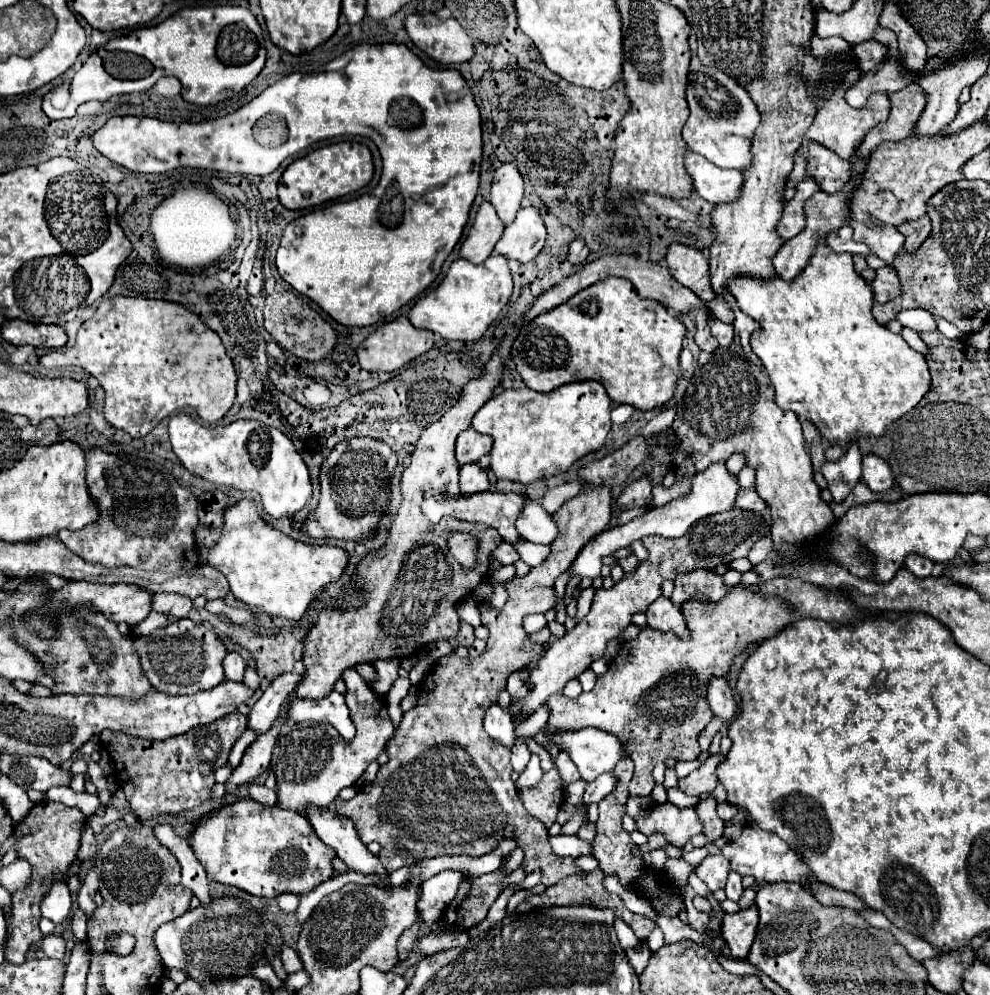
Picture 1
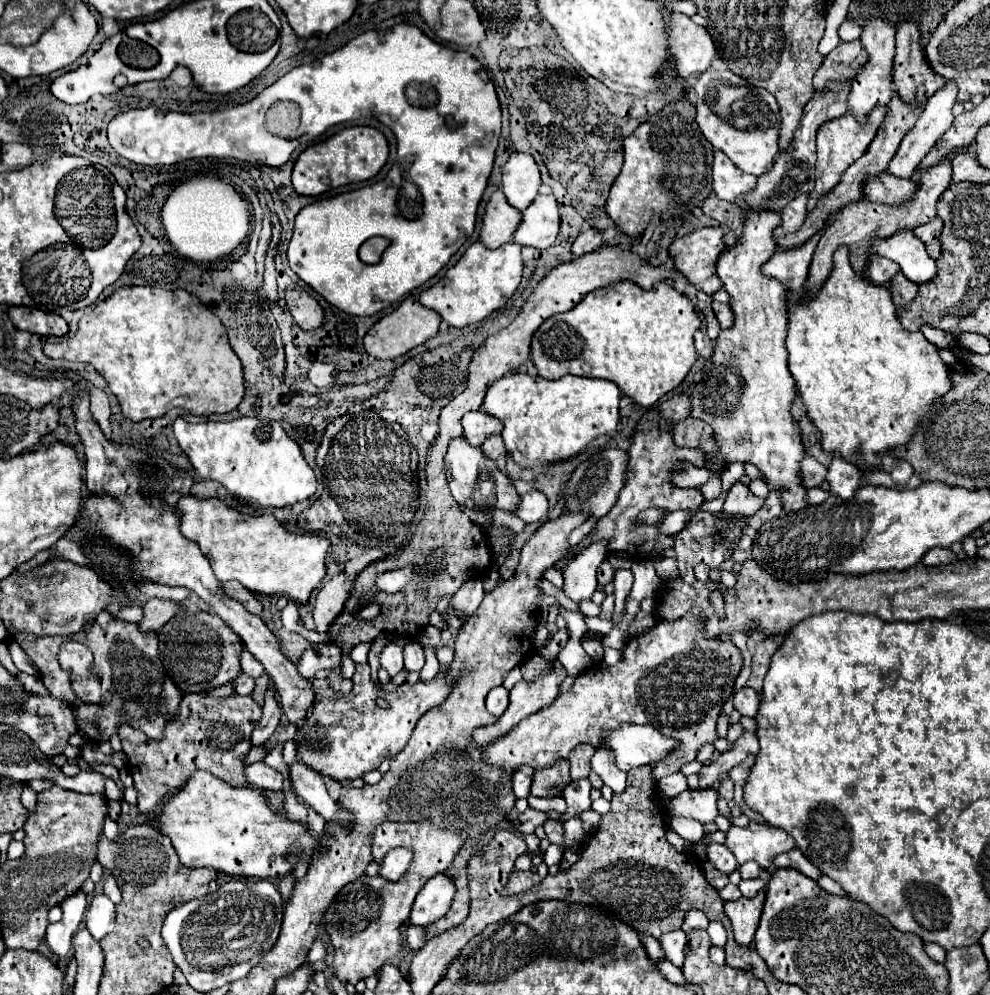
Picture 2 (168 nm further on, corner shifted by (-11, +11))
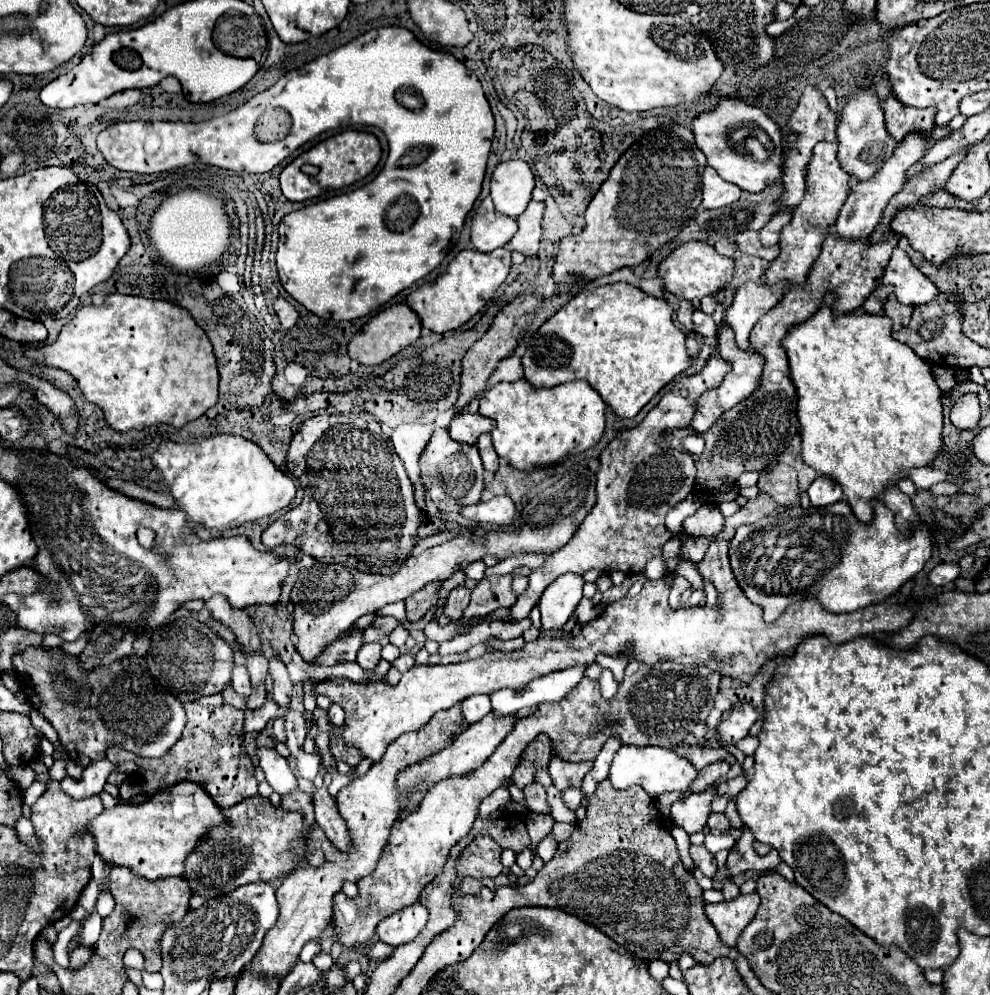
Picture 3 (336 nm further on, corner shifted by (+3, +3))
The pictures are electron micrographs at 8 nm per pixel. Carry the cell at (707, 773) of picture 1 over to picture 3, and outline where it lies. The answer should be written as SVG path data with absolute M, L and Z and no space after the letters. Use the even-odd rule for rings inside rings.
M714 762L714 764L704 766L704 768L698 772L696 784L692 784L690 792L704 792L704 790L710 788L718 778L722 778L728 770L730 770L730 764L728 764L728 762Z

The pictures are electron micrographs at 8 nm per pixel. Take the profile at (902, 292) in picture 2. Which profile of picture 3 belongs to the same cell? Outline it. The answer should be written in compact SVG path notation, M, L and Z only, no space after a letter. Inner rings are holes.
M896 296L888 298L888 304L884 306L884 314L892 320L892 330L900 330L904 326L910 324L910 316L912 316L912 306L904 306L896 300Z

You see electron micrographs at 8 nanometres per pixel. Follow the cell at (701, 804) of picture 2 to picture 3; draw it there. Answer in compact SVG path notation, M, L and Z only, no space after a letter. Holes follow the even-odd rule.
M710 786L706 792L694 792L686 794L684 798L676 800L672 804L672 822L680 828L684 828L688 834L702 832L706 826L706 820L710 816L710 804L716 796L716 788Z

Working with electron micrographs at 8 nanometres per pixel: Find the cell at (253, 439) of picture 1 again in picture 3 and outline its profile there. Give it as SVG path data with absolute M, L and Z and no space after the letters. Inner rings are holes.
M220 434L184 444L162 442L152 454L152 464L176 500L178 510L186 512L190 528L204 526L218 532L236 528L284 510L296 496L294 480L278 470L258 444L242 436Z

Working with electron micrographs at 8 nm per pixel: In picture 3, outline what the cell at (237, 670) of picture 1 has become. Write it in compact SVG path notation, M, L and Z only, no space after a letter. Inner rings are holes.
M236 664L234 666L234 674L232 674L232 688L234 692L238 692L240 696L248 698L252 688L250 688L250 676L248 676L248 670L242 666L242 664Z

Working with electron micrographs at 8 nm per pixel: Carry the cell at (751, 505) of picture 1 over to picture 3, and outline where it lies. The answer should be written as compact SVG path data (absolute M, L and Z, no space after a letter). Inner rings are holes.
M712 504L702 506L694 516L686 518L682 528L688 536L716 536L724 526L724 516Z

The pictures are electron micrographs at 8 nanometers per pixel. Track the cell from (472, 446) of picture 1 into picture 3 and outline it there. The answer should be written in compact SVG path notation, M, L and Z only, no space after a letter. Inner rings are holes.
M462 412L462 416L454 416L454 420L448 426L448 432L456 442L476 444L478 436L484 432L490 432L494 426L496 422L492 418L486 418L482 414Z

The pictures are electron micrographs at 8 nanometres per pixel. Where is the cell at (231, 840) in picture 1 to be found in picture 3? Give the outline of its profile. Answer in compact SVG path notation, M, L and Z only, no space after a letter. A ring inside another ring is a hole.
M180 782L164 792L156 792L144 804L118 804L88 822L86 832L96 842L96 854L112 866L124 866L132 874L156 880L184 874L184 856L192 852L196 840L214 826L226 824L220 806L196 782Z

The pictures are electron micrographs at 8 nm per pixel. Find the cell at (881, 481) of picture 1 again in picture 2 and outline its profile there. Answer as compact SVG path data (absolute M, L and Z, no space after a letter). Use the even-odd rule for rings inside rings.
M896 460L896 466L894 466L894 470L890 472L890 476L892 476L892 480L894 480L898 486L904 486L904 484L910 480L910 476L912 476L912 466L910 466L906 460Z

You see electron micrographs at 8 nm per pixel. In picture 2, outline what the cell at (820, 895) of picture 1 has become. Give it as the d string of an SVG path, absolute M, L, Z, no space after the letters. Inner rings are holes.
M794 848L794 850L790 850L790 852L784 852L782 856L778 856L778 858L774 860L774 866L776 866L776 868L794 868L794 870L806 874L806 876L812 878L812 880L818 880L820 874L822 874L818 868L814 868L812 862L806 860L806 856L804 856L798 848Z

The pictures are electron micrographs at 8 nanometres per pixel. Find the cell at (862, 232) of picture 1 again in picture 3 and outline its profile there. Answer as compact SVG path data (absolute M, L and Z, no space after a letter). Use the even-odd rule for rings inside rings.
M894 248L892 258L884 270L882 284L892 284L898 302L902 304L928 304L940 296L940 290L928 280L900 248Z

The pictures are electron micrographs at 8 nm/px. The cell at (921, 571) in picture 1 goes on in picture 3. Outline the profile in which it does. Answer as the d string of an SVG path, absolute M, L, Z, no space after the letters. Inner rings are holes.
M942 562L942 564L938 564L938 566L930 572L928 580L930 580L934 586L944 586L944 584L954 582L958 576L960 576L960 566L958 566L958 564L954 564L954 562Z

